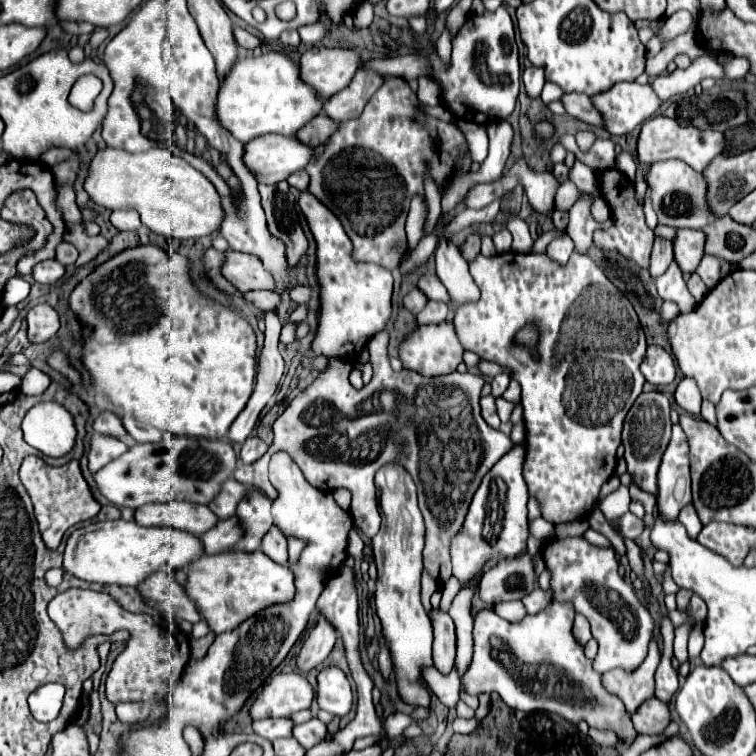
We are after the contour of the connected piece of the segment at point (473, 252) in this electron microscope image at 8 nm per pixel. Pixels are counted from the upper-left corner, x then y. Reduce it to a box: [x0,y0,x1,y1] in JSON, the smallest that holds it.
[458,233,482,263]

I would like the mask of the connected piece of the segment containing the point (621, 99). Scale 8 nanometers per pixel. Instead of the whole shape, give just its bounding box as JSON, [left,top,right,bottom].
[592,83,662,135]

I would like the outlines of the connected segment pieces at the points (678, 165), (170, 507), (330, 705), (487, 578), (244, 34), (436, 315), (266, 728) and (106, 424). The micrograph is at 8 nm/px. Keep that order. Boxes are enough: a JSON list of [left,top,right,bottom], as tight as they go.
[[648,159,716,229],[134,501,220,537],[316,667,354,717],[478,555,534,605],[234,29,260,49],[416,301,448,323],[254,719,294,741],[92,413,124,441]]

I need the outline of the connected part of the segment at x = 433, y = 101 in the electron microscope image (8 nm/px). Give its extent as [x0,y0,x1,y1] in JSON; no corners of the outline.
[418,77,442,107]

